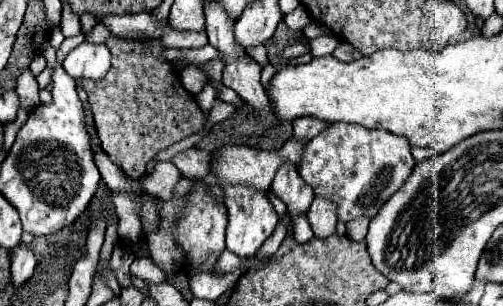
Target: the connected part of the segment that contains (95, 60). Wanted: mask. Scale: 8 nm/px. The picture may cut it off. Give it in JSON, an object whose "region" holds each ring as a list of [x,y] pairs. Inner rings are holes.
{"region":[[[84,40],[64,58],[64,70],[74,78],[98,80],[106,76],[110,68],[110,50],[106,44],[94,44]]]}

